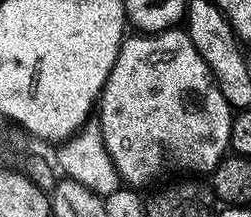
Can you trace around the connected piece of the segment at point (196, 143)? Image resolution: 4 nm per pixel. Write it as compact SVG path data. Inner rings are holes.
M183 29L128 34L97 100L97 122L107 152L119 171L120 180L135 189L143 189L146 183L170 171L187 171L183 173L195 177L214 171L231 146L232 118L233 108L221 97L209 65L205 65Z

